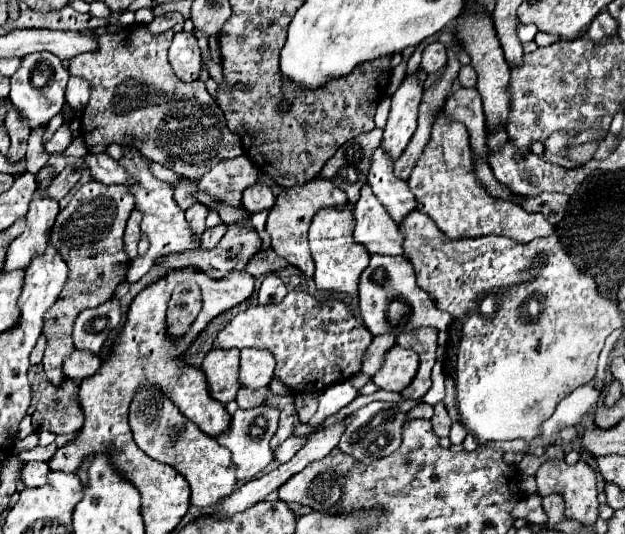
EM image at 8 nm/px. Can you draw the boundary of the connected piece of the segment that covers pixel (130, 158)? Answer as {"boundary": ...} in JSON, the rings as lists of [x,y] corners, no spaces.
{"boundary":[[[121,144],[121,148],[125,150],[125,156],[119,158],[119,164],[125,168],[127,176],[133,178],[135,182],[133,184],[127,184],[129,192],[133,194],[135,198],[135,208],[143,214],[143,220],[141,220],[141,234],[147,236],[149,240],[149,250],[145,256],[141,258],[135,258],[129,268],[129,274],[127,274],[127,282],[137,282],[141,276],[147,274],[147,270],[155,264],[157,258],[161,256],[169,256],[169,254],[175,254],[175,252],[185,252],[185,250],[193,250],[193,248],[199,248],[199,242],[195,242],[191,238],[191,228],[187,226],[187,220],[185,220],[185,212],[177,206],[177,202],[173,200],[173,186],[167,184],[167,182],[161,182],[157,180],[153,174],[151,174],[151,168],[149,168],[149,160],[139,154],[137,146],[135,144]]]}

